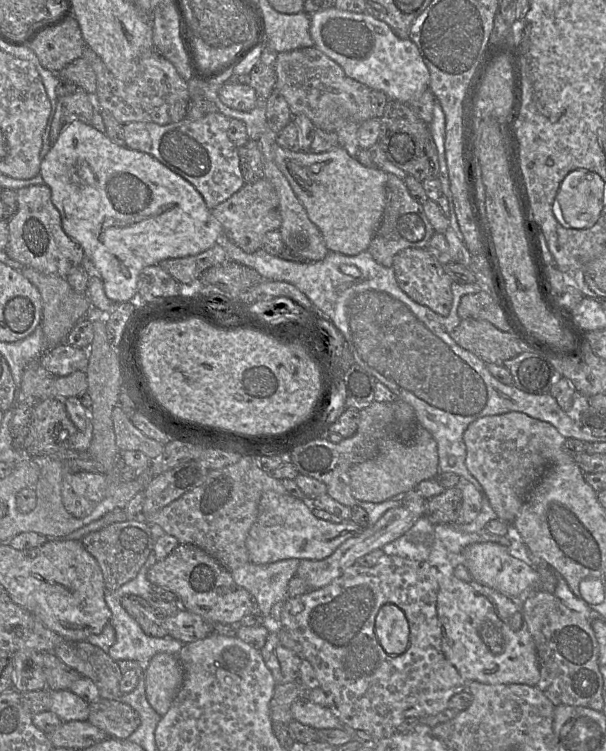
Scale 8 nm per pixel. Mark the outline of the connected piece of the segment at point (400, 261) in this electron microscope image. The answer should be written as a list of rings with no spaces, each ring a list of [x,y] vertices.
[[[406,248],[394,256],[392,268],[400,289],[416,303],[428,307],[441,316],[450,313],[453,295],[452,279],[445,273],[444,266],[426,248]]]

